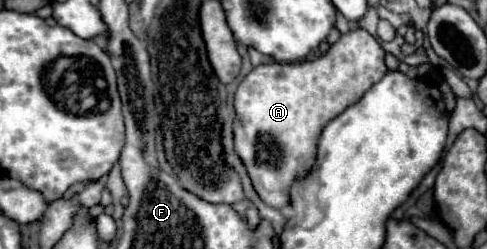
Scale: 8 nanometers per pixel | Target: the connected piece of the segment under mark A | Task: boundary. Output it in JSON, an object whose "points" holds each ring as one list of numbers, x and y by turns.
{"points":[[364,28,348,30,334,42,322,56,314,60,302,60,302,62,290,62,290,64,260,64,256,66,240,84,234,96,234,108,236,108,236,120,234,120,234,146,236,154,244,160,248,174,252,178,252,184,258,192,258,196,272,208,284,208,290,204,290,186,294,180,300,180,308,176,310,168,316,162,316,144,324,130,324,126,336,118,340,112,344,112,348,106,356,104,364,92,382,80,382,76,388,72,384,64,384,48,378,44,378,40,368,34]]}

